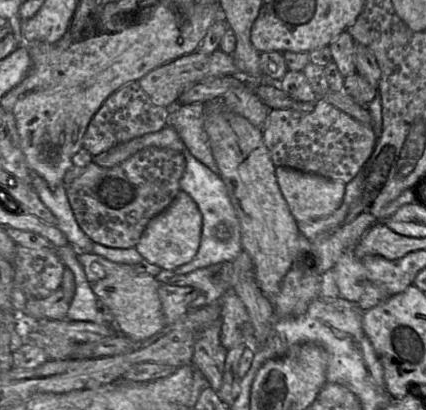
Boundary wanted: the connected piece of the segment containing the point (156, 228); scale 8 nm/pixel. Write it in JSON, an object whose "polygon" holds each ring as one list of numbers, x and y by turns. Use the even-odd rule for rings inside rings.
{"polygon":[[180,191,171,205,149,222,135,248,147,262,162,270,175,271,194,259,201,233,202,214,198,206,189,194]]}

